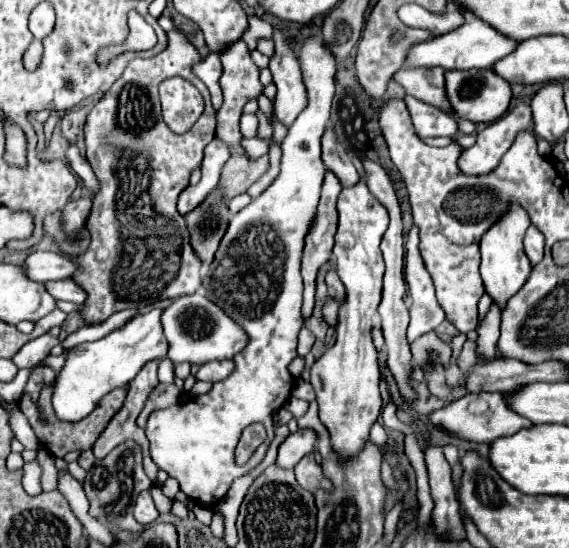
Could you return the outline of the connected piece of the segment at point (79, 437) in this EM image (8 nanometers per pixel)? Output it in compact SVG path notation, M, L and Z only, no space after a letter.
M54 384L44 386L44 388L40 390L40 400L38 400L40 406L44 408L44 412L46 412L46 422L40 422L40 420L38 420L38 408L36 408L36 404L32 404L32 400L30 400L28 394L22 396L22 400L18 402L18 406L20 406L20 410L28 416L30 426L34 428L34 432L36 432L40 444L42 444L52 456L56 456L56 458L64 458L64 456L66 456L68 452L72 452L72 450L88 450L88 448L92 448L92 444L98 440L98 436L102 434L102 430L104 430L104 428L108 426L108 422L112 420L112 416L122 408L122 402L124 402L124 398L126 398L126 388L116 388L116 390L108 392L108 394L98 402L96 410L92 410L92 414L88 414L88 418L84 418L84 420L80 420L80 422L62 422L62 420L56 418L54 408L52 408L52 402L50 402L52 390L54 390Z

